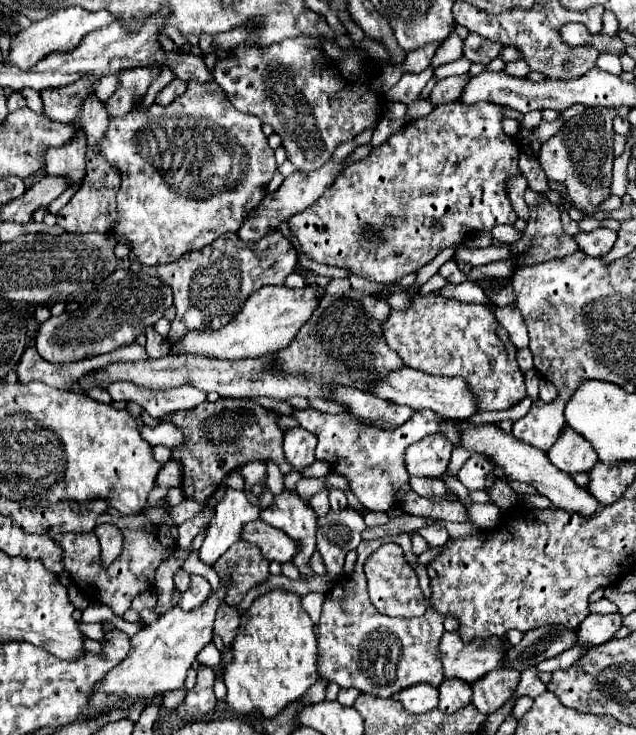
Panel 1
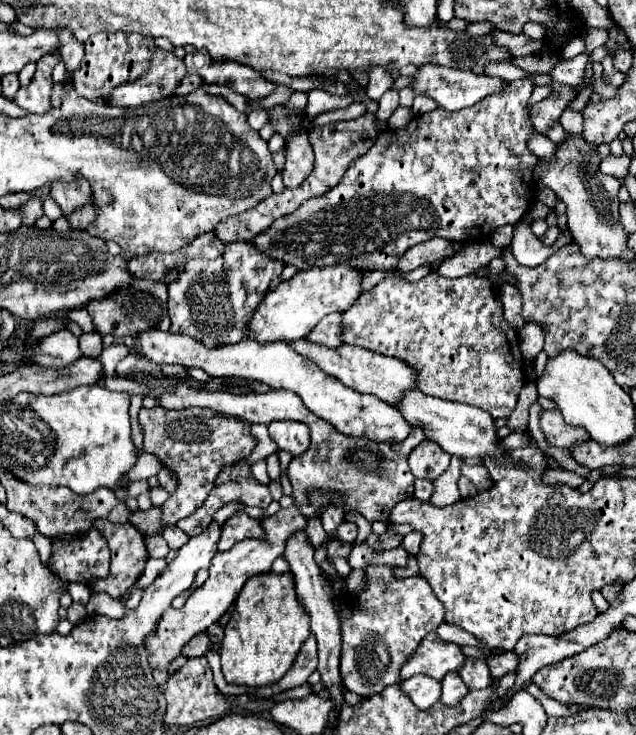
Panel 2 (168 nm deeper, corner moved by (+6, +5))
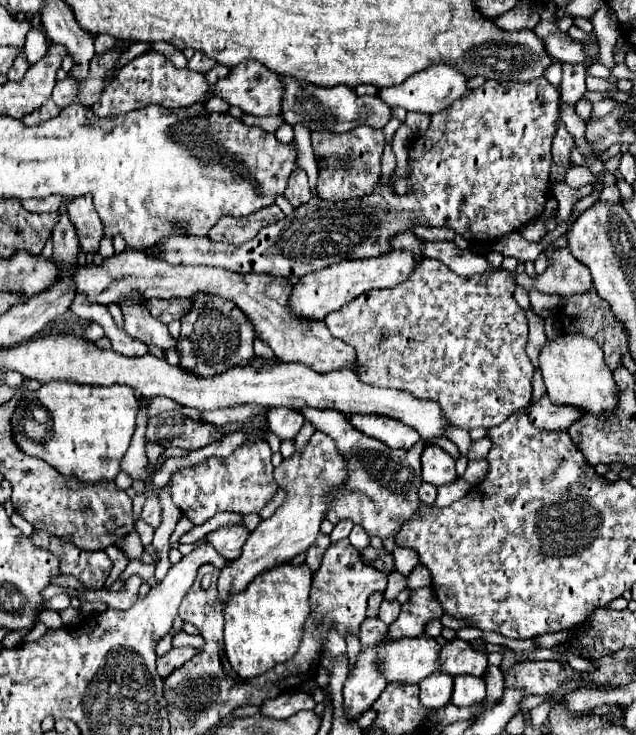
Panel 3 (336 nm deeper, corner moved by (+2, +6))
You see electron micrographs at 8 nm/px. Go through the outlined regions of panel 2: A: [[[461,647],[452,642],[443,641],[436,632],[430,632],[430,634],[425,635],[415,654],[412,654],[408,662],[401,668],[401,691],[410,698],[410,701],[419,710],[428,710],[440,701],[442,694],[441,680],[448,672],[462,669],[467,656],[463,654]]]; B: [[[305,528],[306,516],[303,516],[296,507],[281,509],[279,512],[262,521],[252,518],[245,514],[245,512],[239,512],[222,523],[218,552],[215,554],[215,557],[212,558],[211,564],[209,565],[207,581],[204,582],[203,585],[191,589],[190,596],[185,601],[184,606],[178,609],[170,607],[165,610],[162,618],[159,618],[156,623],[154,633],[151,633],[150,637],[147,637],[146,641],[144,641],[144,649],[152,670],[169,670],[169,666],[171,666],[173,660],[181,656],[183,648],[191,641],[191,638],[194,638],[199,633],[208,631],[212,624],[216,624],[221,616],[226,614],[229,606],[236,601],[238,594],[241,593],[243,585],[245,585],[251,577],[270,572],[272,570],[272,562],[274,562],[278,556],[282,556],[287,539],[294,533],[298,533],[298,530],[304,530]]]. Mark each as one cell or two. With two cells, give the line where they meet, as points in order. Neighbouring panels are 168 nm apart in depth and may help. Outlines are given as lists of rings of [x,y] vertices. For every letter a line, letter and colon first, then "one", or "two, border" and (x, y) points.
A: two, border (402, 680), (411, 675), (426, 674), (440, 681)
B: two, border (261, 521), (261, 538), (247, 537), (229, 549), (218, 551)

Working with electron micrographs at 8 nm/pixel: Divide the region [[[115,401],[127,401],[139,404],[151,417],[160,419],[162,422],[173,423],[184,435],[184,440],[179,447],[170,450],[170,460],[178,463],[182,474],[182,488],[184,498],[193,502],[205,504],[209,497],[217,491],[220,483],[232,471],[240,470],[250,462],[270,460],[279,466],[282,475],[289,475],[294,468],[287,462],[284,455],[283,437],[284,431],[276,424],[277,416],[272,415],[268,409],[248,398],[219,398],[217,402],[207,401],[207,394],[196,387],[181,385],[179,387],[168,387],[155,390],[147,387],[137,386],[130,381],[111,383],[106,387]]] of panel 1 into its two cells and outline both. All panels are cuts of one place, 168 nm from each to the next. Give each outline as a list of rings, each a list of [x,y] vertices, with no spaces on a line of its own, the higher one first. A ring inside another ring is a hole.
[[[130,381],[111,383],[106,387],[115,401],[139,404],[151,417],[162,420],[165,415],[180,410],[194,409],[207,400],[207,394],[196,387],[181,385],[155,390],[137,386]]]
[[[219,398],[215,403],[205,400],[194,409],[180,410],[162,417],[162,422],[173,423],[184,435],[183,443],[170,450],[170,460],[178,463],[182,474],[184,498],[205,504],[207,499],[214,495],[227,475],[232,471],[240,470],[250,462],[270,460],[270,462],[279,466],[282,475],[289,475],[294,468],[287,462],[284,455],[284,431],[277,427],[275,419],[277,419],[277,416],[272,415],[270,410],[264,409],[248,398]]]

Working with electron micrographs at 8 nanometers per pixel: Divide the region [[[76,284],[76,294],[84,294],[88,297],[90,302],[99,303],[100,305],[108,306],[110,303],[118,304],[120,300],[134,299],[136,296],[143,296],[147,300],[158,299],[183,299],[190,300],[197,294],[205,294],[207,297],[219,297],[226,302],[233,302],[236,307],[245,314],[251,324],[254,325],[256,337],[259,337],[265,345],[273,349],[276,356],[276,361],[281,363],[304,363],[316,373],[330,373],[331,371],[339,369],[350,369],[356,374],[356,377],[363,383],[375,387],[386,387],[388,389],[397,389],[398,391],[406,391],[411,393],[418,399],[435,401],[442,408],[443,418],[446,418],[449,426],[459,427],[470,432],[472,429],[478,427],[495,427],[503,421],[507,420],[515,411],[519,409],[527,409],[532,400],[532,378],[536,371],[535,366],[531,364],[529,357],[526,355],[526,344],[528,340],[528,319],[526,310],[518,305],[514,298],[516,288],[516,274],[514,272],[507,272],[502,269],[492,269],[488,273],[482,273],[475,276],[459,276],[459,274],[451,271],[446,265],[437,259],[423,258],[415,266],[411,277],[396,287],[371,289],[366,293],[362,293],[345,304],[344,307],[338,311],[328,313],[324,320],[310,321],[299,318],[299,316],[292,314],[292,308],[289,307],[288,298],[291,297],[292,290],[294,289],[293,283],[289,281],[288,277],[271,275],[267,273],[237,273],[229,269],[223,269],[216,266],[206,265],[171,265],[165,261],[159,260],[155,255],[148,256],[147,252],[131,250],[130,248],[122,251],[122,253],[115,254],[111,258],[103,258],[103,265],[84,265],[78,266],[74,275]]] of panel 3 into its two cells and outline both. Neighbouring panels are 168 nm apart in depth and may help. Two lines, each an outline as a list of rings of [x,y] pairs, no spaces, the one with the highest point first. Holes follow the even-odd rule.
[[[130,248],[115,254],[111,258],[103,258],[103,265],[78,266],[74,275],[76,294],[84,294],[90,302],[108,306],[110,303],[118,304],[120,300],[134,299],[143,296],[147,300],[158,299],[183,299],[190,300],[197,294],[205,294],[207,297],[219,297],[226,302],[233,302],[236,307],[245,314],[251,324],[254,325],[256,337],[259,337],[265,345],[273,349],[276,361],[281,363],[304,363],[316,373],[330,373],[339,369],[353,368],[356,359],[354,347],[334,337],[329,332],[324,320],[310,321],[292,314],[288,298],[294,289],[293,283],[288,277],[271,275],[267,273],[237,273],[229,269],[206,265],[171,265],[159,260],[155,255],[148,256],[147,252],[131,250]]]
[[[423,258],[415,266],[411,277],[396,287],[371,289],[362,293],[345,304],[338,311],[328,313],[324,319],[329,332],[334,337],[344,341],[347,345],[354,347],[356,359],[352,371],[356,377],[363,383],[375,387],[386,387],[388,389],[397,389],[411,393],[418,399],[435,401],[442,408],[443,418],[446,418],[449,426],[459,427],[470,432],[478,427],[495,427],[507,420],[515,411],[527,409],[532,400],[532,378],[536,371],[535,366],[531,364],[529,357],[526,355],[526,344],[528,340],[528,319],[526,310],[518,305],[514,298],[516,288],[516,274],[507,272],[502,269],[492,269],[488,273],[482,273],[475,276],[459,276],[451,271],[446,265],[437,259]]]

